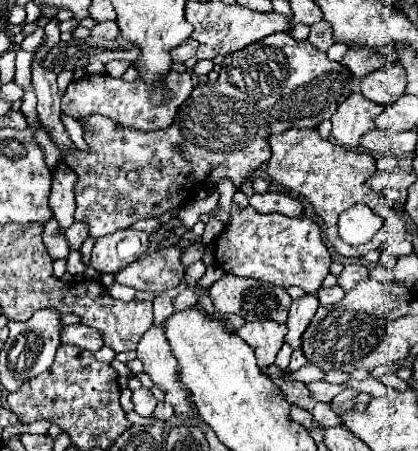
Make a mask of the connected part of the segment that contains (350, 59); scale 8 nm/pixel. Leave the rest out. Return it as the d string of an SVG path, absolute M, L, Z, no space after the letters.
M348 49L348 53L342 57L342 63L352 71L354 79L360 81L364 75L368 75L372 69L376 69L376 51L372 53L358 53L358 49Z

